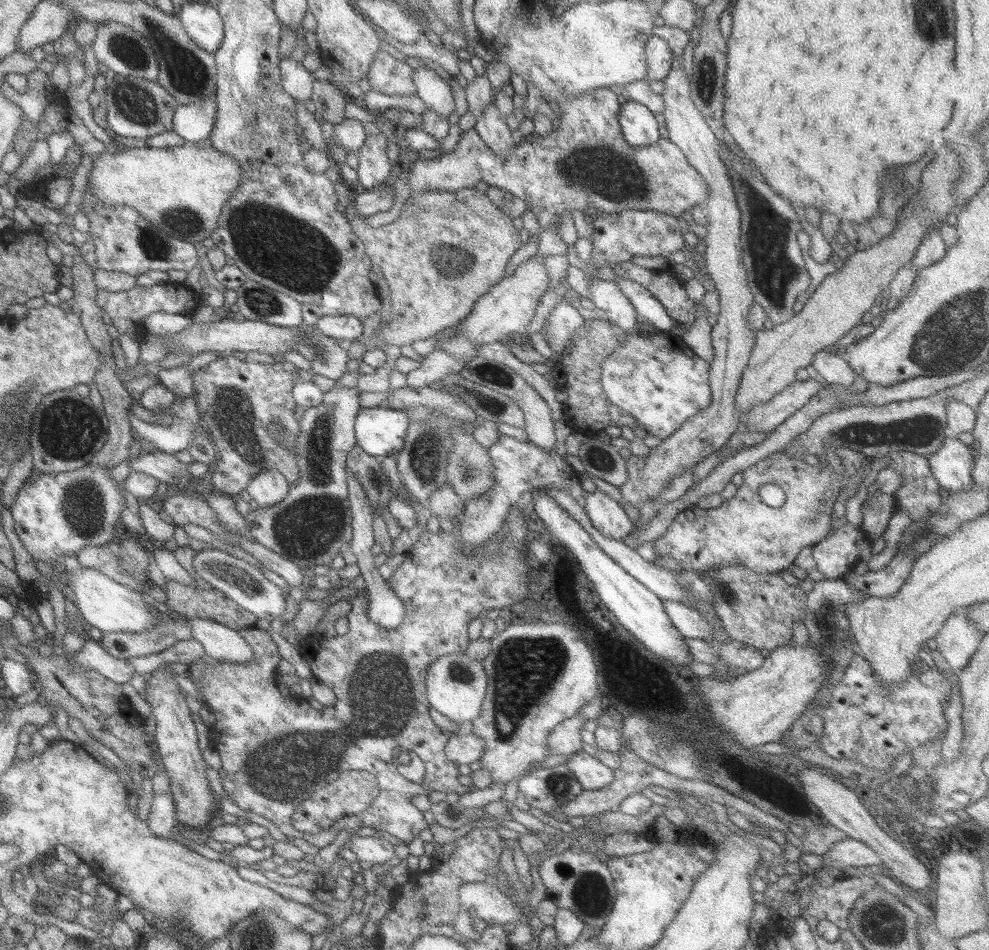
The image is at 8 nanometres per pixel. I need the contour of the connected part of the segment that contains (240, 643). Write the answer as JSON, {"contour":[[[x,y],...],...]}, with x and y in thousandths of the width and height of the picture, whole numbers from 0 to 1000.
{"contour":[[[192,651],[193,672],[204,679],[207,691],[220,697],[251,697],[255,695],[255,681],[243,664],[231,661],[208,651]]]}

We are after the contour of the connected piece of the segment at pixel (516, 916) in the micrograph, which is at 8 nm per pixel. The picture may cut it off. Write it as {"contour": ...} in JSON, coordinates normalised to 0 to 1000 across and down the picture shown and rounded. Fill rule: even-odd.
{"contour":[[[492,929],[468,931],[464,936],[464,951],[468,958],[493,974],[523,973],[529,964],[516,944]]]}

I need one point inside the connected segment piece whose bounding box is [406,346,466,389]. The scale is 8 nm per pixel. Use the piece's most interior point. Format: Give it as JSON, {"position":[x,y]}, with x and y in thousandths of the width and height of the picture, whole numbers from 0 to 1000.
{"position":[439,386]}

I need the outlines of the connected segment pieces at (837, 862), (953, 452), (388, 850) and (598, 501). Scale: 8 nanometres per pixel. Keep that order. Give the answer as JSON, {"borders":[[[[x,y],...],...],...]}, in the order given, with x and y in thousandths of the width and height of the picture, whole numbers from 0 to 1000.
{"borders":[[[[857,881],[847,886],[831,900],[833,914],[849,914],[853,911],[862,913],[879,913],[886,915],[890,913],[890,902],[876,888]]],[[[960,456],[953,458],[950,472],[939,483],[944,505],[960,519],[983,514],[984,491],[981,472]]],[[[382,880],[376,882],[356,882],[353,895],[360,899],[363,907],[386,909],[399,902],[399,893],[402,886],[386,883]]],[[[609,516],[594,518],[590,535],[599,554],[613,566],[630,568],[643,554],[629,533]]]]}

